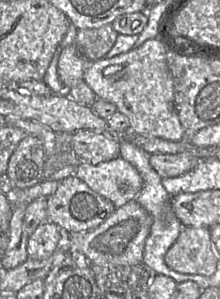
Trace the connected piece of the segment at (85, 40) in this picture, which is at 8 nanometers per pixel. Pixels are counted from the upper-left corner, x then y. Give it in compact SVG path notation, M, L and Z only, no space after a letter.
M112 24L94 29L80 29L77 32L76 46L86 61L104 59L118 37Z

